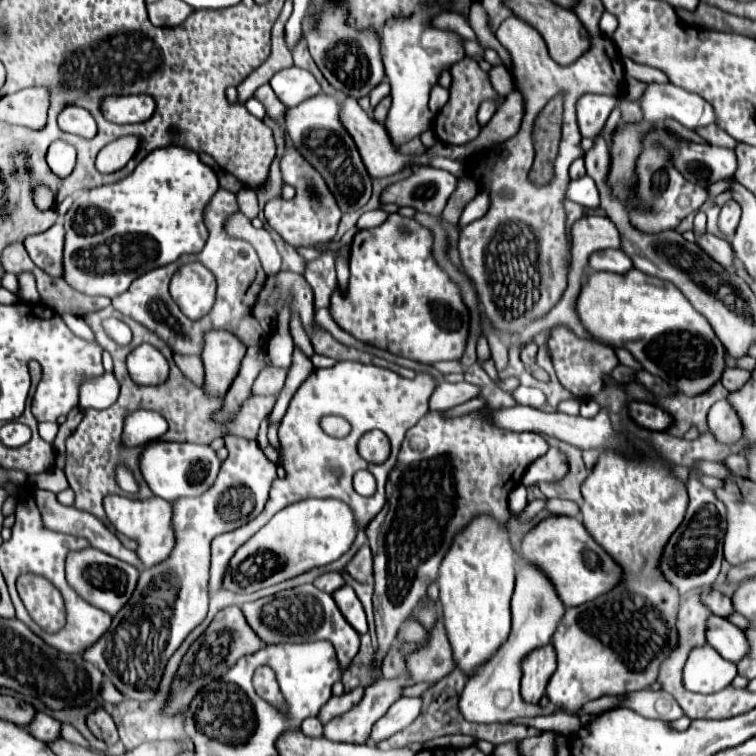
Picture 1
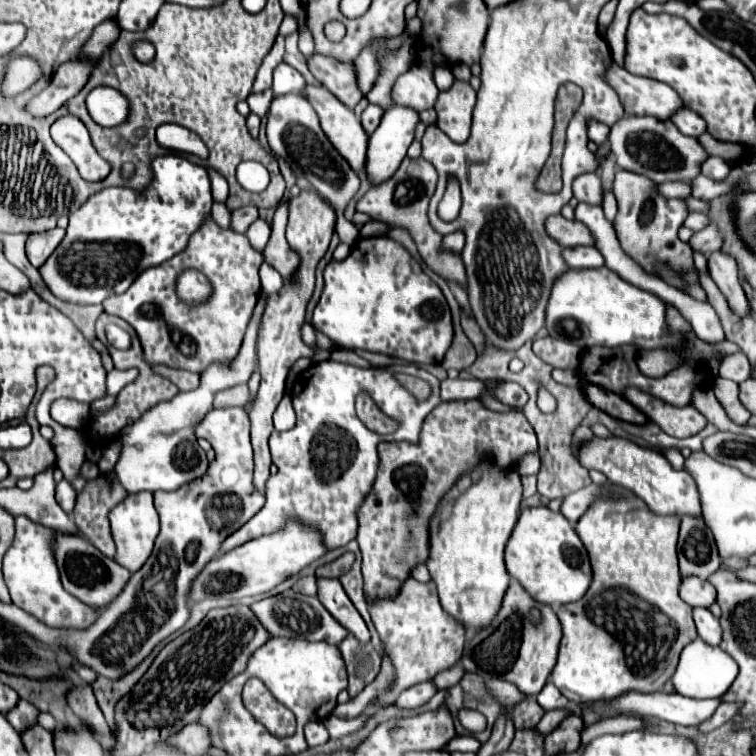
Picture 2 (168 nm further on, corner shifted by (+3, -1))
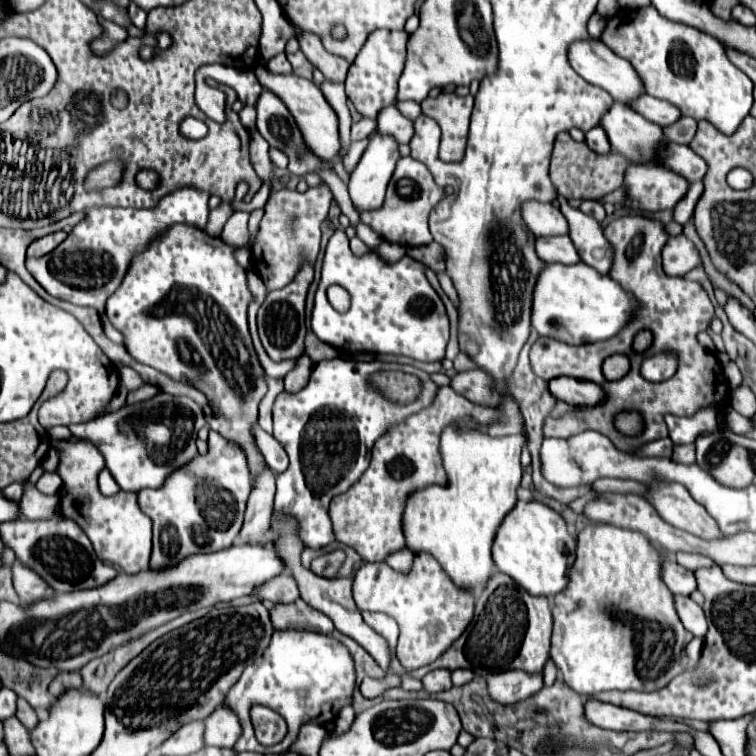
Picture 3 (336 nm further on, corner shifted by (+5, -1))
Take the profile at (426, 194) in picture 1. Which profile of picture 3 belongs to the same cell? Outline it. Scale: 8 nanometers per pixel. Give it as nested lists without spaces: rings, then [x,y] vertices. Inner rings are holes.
[[[401,157],[397,161],[397,169],[389,181],[383,205],[379,209],[359,213],[359,217],[363,223],[373,227],[385,241],[399,243],[403,247],[421,247],[421,245],[427,245],[433,241],[429,227],[427,227],[427,217],[429,217],[429,211],[437,205],[437,201],[441,201],[441,197],[445,193],[449,193],[449,191],[441,191],[435,185],[429,169],[421,161],[417,161],[413,157]]]

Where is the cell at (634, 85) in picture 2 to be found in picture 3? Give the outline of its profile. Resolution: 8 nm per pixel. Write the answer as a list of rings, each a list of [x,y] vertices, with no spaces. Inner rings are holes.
[[[589,39],[589,41],[577,41],[569,47],[569,63],[573,65],[573,69],[591,85],[597,85],[601,89],[605,89],[615,101],[629,105],[633,101],[637,101],[639,97],[645,95],[645,85],[641,81],[641,77],[637,75],[637,71],[633,69],[633,65],[621,57],[617,57],[603,41],[599,39]]]

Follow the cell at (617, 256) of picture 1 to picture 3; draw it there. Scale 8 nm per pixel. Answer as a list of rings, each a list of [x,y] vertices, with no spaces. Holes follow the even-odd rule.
[[[569,235],[561,237],[537,237],[537,255],[545,263],[563,263],[575,265],[581,261]]]

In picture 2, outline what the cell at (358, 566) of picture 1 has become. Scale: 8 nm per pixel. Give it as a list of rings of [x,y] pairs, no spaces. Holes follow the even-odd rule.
[[[347,551],[347,553],[343,553],[339,559],[335,559],[333,563],[321,565],[321,567],[317,569],[317,577],[341,577],[341,575],[345,575],[345,573],[351,569],[353,561],[355,561],[355,555]]]

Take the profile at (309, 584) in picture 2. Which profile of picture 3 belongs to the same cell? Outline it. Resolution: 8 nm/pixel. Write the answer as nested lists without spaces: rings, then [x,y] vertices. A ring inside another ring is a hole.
[[[281,573],[281,577],[275,577],[273,581],[261,585],[261,589],[255,589],[253,593],[273,603],[293,603],[299,599],[299,587],[289,573]]]

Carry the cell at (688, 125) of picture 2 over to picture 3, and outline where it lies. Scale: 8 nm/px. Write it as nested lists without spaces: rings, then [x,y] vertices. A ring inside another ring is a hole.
[[[651,95],[641,97],[641,101],[637,101],[637,105],[633,105],[633,109],[637,109],[643,117],[649,117],[649,121],[653,121],[661,127],[673,125],[675,121],[681,119],[681,111],[675,105],[671,105],[669,101],[651,97]]]

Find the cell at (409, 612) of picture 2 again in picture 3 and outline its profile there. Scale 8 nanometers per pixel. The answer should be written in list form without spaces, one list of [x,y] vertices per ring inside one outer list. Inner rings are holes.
[[[421,553],[415,557],[413,573],[401,575],[393,571],[387,563],[381,565],[361,565],[353,579],[353,599],[361,611],[379,611],[393,617],[399,625],[399,645],[397,657],[407,671],[419,669],[433,663],[461,637],[473,619],[473,593],[461,593],[441,573],[441,567],[433,557]]]

